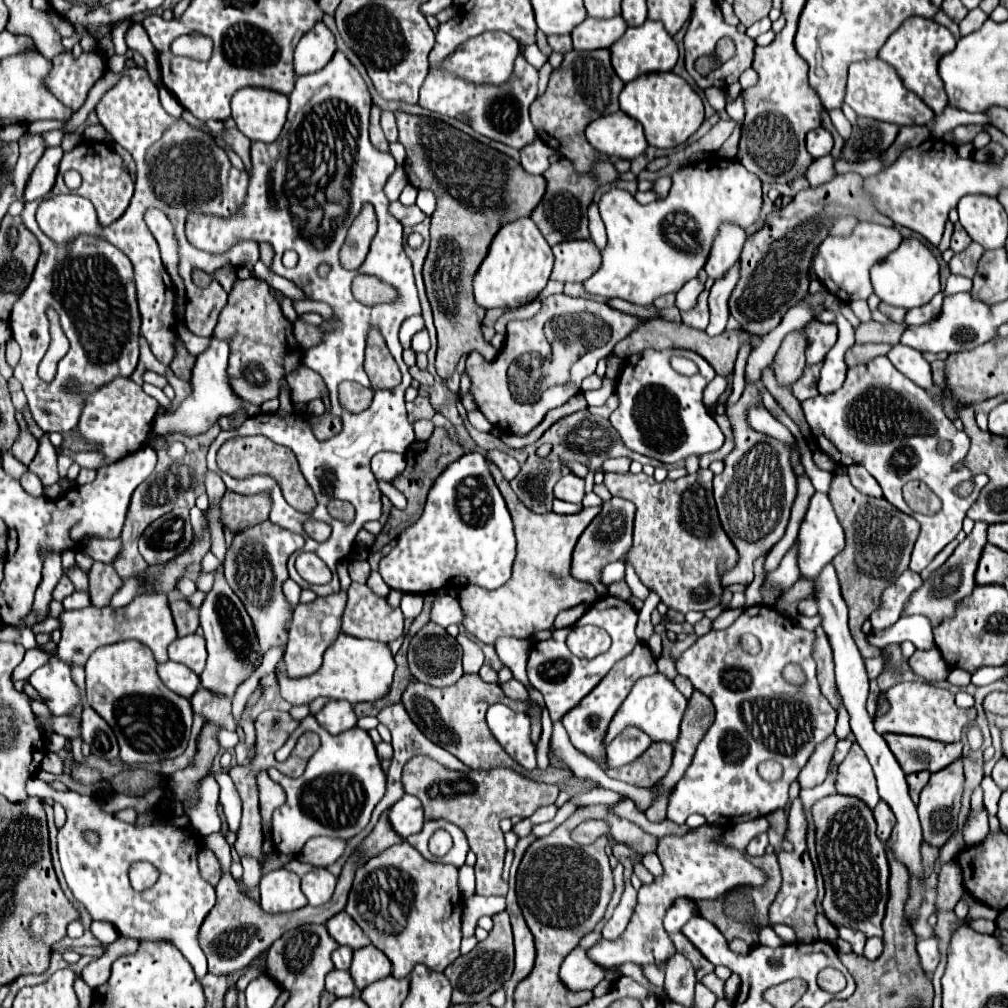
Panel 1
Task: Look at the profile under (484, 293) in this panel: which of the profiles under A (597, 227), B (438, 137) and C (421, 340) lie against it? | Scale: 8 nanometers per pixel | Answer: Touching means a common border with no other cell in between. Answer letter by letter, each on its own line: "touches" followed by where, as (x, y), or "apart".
A: apart
B: touches (486, 256)
C: apart

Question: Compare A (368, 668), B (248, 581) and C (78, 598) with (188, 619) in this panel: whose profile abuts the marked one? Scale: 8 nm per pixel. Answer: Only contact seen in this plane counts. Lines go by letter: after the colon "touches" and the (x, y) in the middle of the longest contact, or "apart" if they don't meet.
A: apart
B: apart
C: apart

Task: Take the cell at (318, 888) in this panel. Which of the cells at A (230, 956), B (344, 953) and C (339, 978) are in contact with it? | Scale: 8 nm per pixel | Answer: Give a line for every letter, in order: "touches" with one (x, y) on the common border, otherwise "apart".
A: touches (329, 899)
B: apart
C: apart

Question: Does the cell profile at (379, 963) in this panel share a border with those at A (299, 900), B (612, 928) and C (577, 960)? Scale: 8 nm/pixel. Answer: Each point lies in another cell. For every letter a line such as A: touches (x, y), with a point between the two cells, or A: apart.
A: apart
B: apart
C: apart

